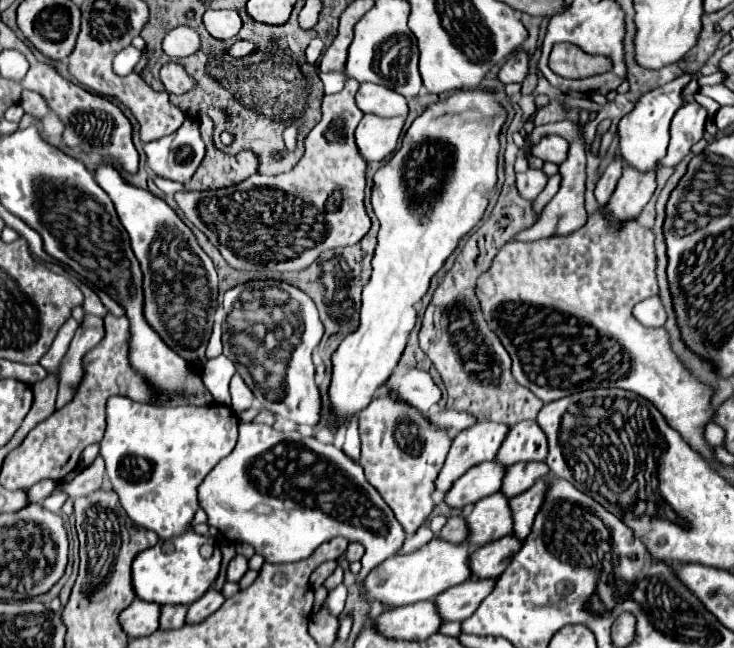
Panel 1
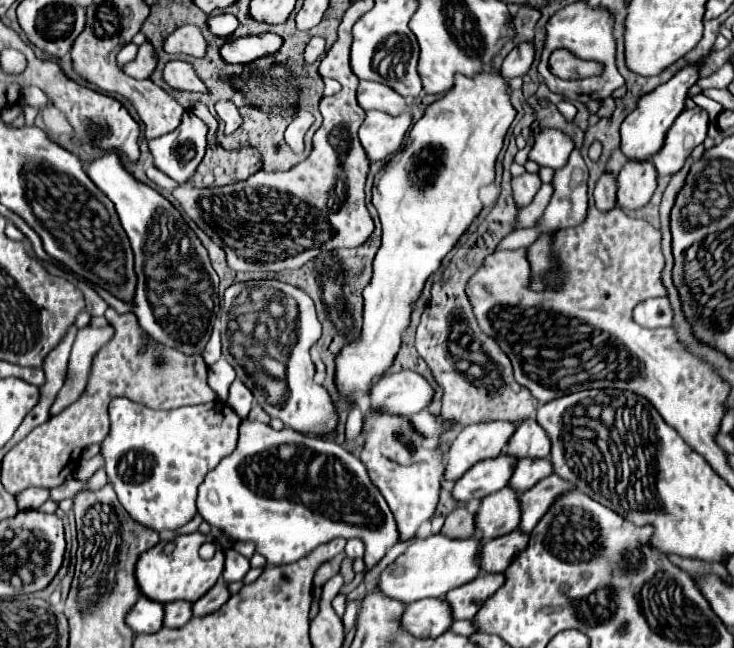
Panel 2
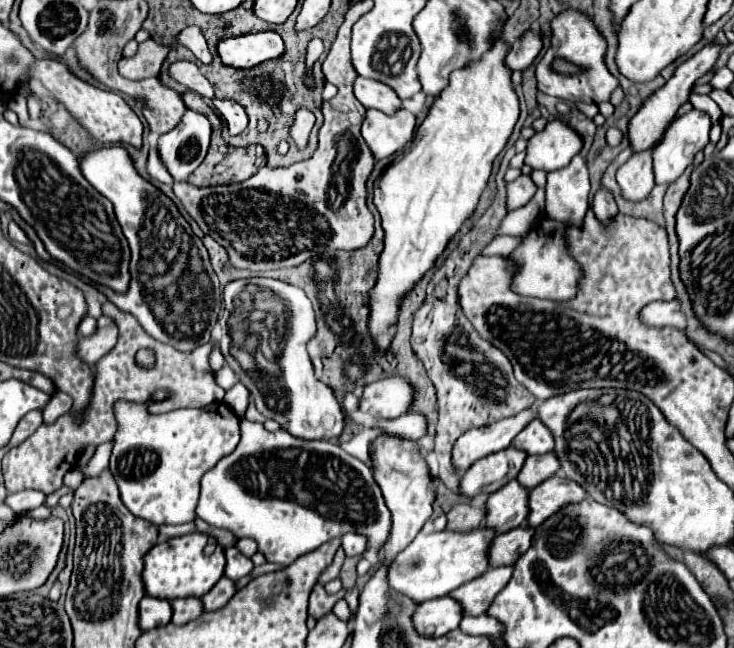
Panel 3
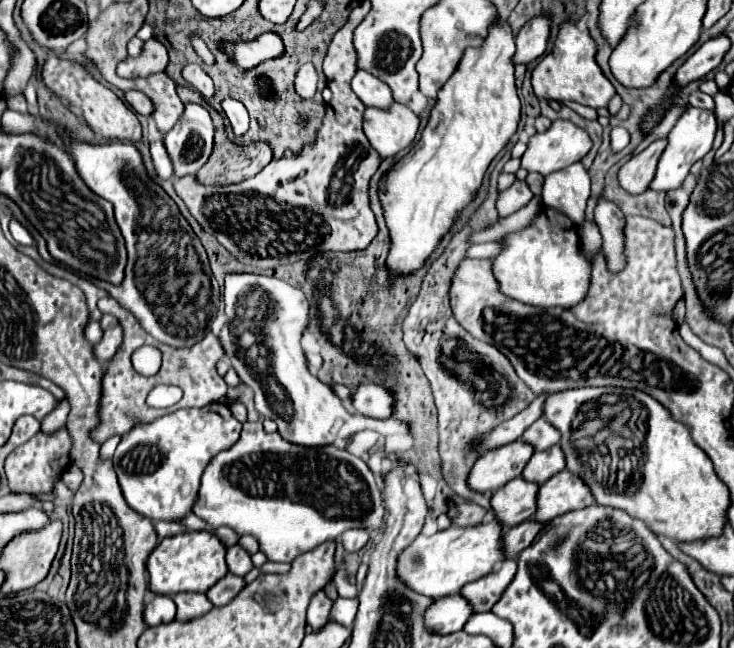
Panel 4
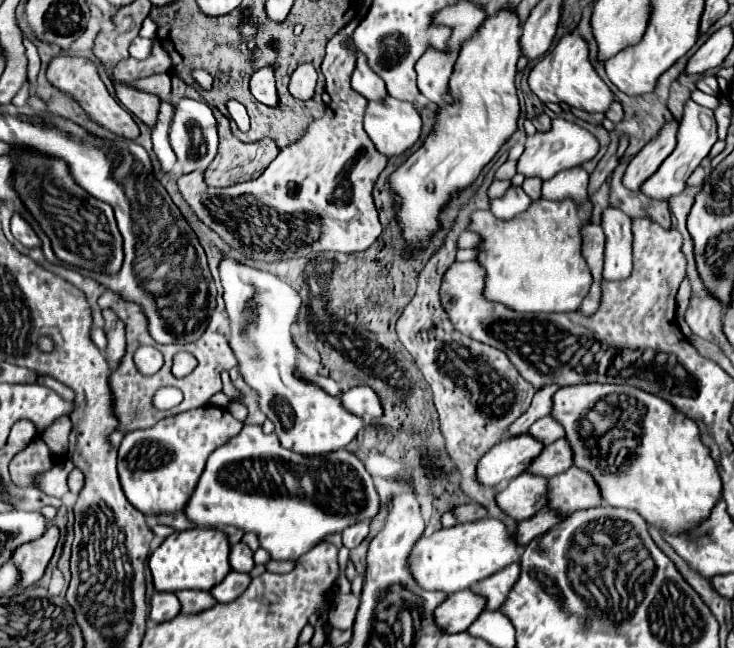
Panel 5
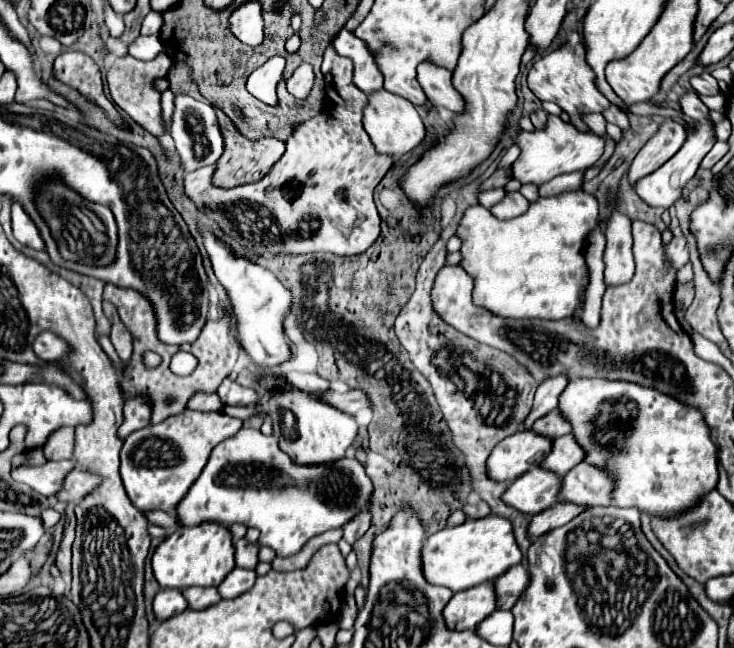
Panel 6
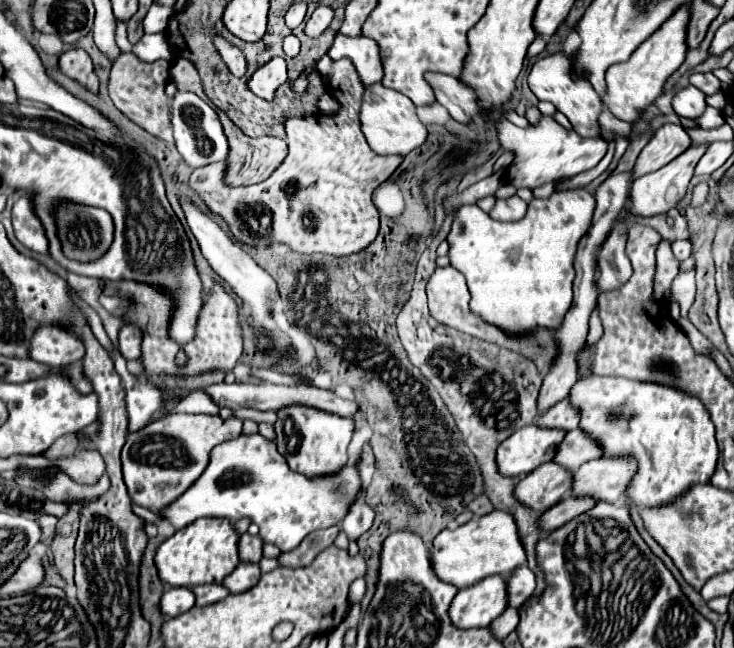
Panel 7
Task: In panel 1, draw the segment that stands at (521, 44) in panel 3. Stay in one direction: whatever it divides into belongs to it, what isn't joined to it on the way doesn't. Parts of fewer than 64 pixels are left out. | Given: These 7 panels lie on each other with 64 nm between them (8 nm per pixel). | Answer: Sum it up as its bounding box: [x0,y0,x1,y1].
[498,52,528,84]

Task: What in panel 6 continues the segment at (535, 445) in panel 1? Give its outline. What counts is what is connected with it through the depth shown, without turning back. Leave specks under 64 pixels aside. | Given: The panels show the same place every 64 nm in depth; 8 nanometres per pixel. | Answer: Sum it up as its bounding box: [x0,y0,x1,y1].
[532,416,570,440]

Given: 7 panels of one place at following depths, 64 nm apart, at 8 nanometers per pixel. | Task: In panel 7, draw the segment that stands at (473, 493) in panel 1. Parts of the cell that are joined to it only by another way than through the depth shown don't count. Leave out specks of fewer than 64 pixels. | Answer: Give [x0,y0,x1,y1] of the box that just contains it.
[496,426,564,478]

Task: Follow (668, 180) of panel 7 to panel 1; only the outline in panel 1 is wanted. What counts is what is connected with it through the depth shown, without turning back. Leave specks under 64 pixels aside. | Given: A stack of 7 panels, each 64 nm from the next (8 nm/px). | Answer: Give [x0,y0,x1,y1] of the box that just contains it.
[660,102,706,168]

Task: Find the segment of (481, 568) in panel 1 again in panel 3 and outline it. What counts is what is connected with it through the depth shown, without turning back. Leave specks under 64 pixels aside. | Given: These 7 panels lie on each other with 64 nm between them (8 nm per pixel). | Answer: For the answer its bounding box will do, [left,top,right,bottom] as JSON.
[488,526,534,568]

